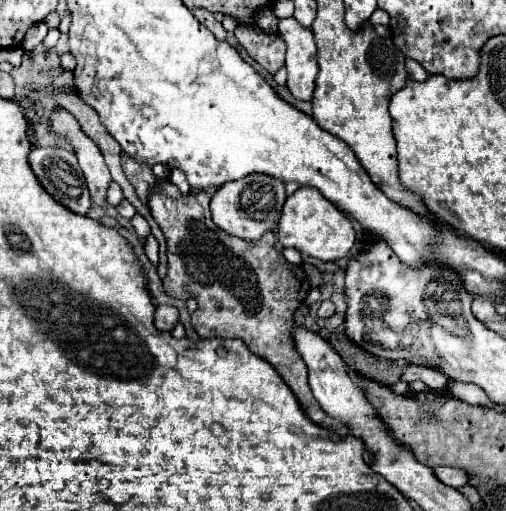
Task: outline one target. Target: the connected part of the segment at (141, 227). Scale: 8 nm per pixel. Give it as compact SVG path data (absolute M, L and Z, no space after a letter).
M135 214L135 216L131 218L131 224L133 224L135 232L137 232L141 238L147 238L147 234L151 232L151 230L149 230L149 224L147 224L147 220L145 220L141 214Z

